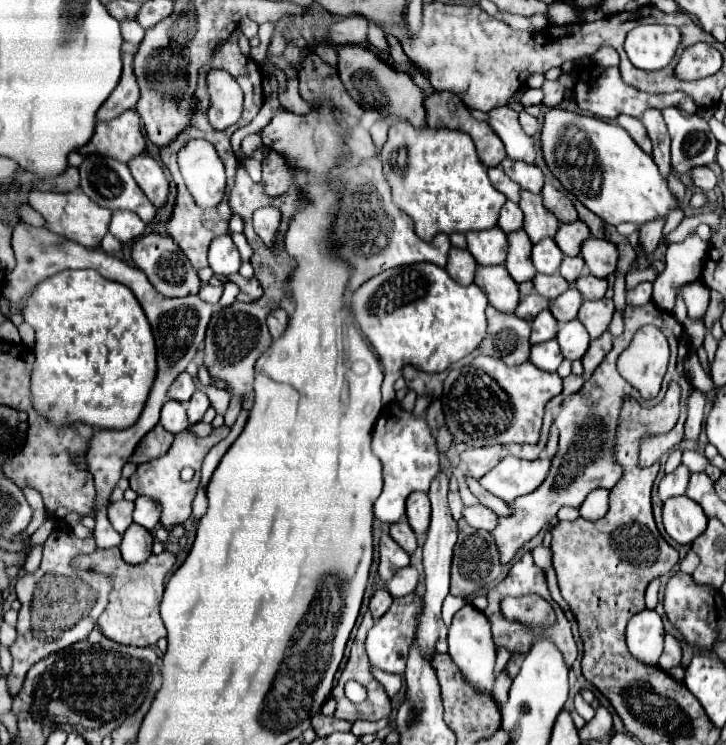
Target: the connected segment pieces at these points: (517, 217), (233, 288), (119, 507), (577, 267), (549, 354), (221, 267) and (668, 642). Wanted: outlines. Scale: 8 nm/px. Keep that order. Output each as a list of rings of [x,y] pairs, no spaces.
[[[507,201],[501,209],[501,217],[499,217],[499,223],[497,223],[507,235],[521,229],[523,227],[523,213],[519,209],[517,203],[513,201]]]
[[[227,281],[227,283],[225,283],[225,291],[223,291],[223,297],[221,297],[221,301],[219,301],[219,307],[229,307],[231,303],[235,303],[237,295],[239,295],[239,287],[237,287],[235,283]]]
[[[125,499],[109,505],[109,521],[115,527],[115,531],[125,533],[125,529],[133,523],[133,509],[135,509],[135,505]]]
[[[565,257],[563,263],[561,263],[561,269],[559,273],[569,281],[577,281],[577,277],[581,277],[585,271],[585,261],[581,257]]]
[[[555,339],[547,341],[547,343],[539,343],[539,345],[533,345],[531,347],[531,355],[529,355],[529,361],[543,369],[543,371],[557,371],[559,363],[563,361],[563,355],[561,355],[561,349],[557,345]]]
[[[229,235],[217,237],[213,239],[211,247],[209,247],[209,267],[223,277],[231,277],[233,273],[239,271],[241,259],[239,259],[239,251],[235,247],[235,243],[231,241]]]
[[[665,635],[665,651],[659,659],[659,667],[669,673],[679,665],[679,661],[681,661],[681,641],[673,635]]]

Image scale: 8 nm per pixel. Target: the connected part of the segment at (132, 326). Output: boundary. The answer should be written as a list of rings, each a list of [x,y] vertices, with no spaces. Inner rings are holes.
[[[93,269],[61,271],[37,285],[25,303],[23,315],[35,329],[35,367],[29,393],[37,413],[51,425],[81,421],[93,429],[127,429],[137,421],[157,375],[157,347],[149,321],[129,287],[109,281]]]

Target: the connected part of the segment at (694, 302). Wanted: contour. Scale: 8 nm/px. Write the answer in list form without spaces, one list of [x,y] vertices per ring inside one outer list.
[[[697,281],[697,283],[683,287],[683,297],[685,297],[685,303],[687,303],[689,317],[701,319],[707,311],[707,305],[709,305],[709,289],[703,283]]]

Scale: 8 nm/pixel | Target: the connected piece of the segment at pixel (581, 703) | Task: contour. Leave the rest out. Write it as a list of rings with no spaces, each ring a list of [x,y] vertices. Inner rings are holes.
[[[577,693],[575,695],[575,709],[576,711],[586,720],[590,721],[594,715],[595,715],[595,710],[588,704],[586,703],[583,698],[581,697],[580,693]]]

